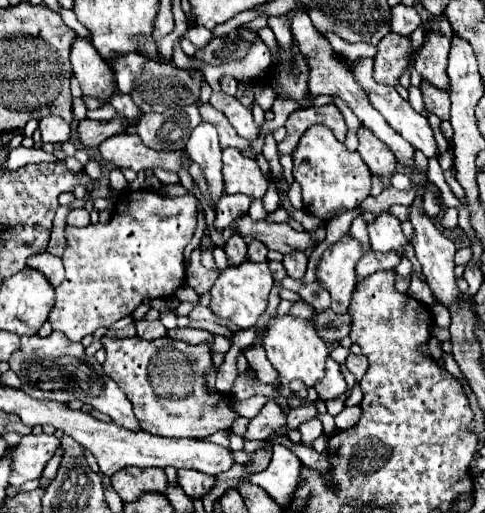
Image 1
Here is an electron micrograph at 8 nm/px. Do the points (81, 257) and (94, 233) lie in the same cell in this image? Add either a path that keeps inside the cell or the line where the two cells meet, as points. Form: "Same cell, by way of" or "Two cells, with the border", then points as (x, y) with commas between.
Same cell, by way of (86, 244)

